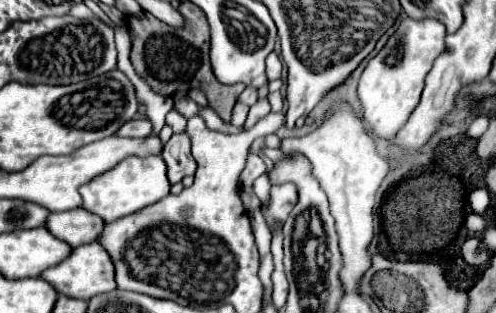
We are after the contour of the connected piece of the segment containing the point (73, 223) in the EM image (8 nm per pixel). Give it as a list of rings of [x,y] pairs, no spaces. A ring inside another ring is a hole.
[[[74,208],[68,212],[56,212],[50,214],[44,228],[56,236],[58,240],[70,244],[72,248],[80,244],[88,244],[100,236],[102,230],[102,220],[96,218],[94,214],[88,214],[86,210]]]

